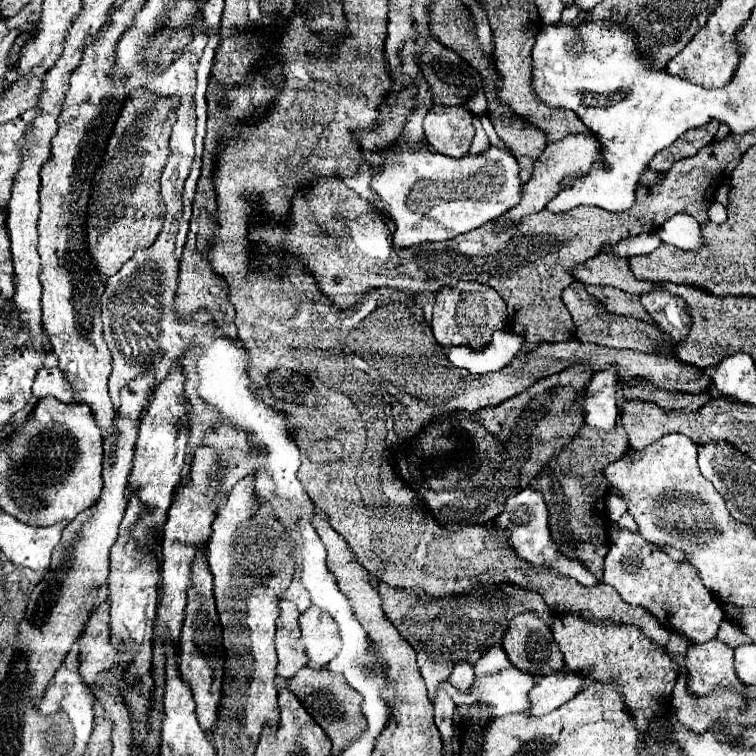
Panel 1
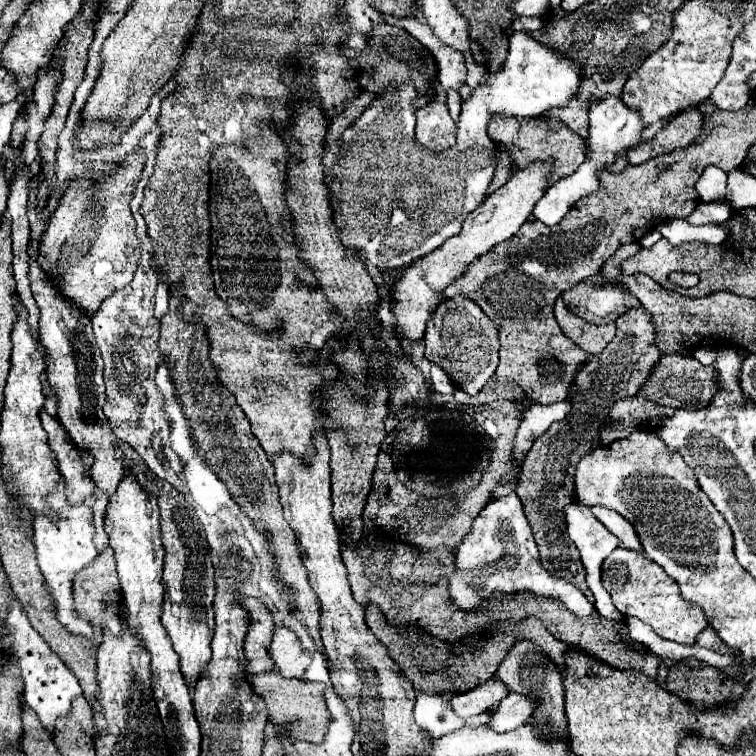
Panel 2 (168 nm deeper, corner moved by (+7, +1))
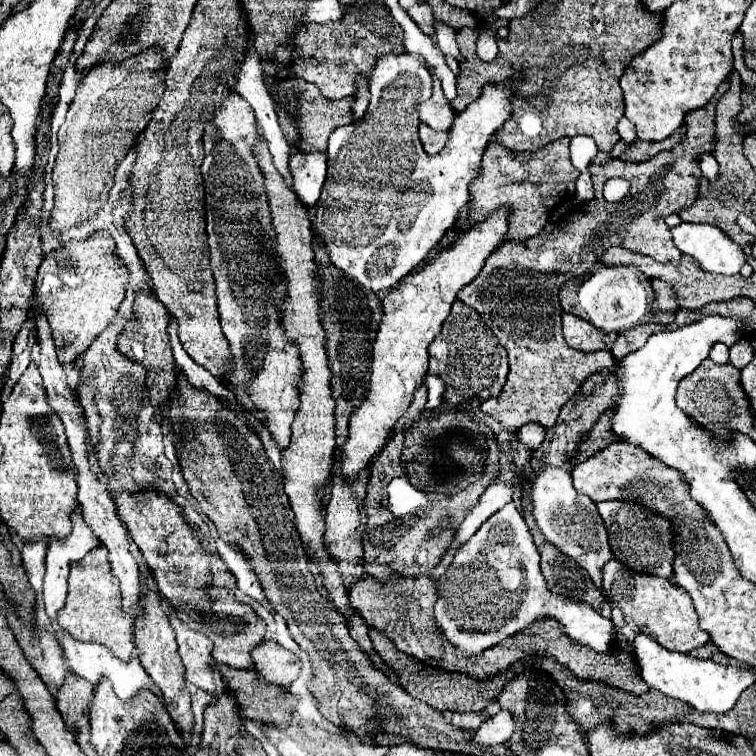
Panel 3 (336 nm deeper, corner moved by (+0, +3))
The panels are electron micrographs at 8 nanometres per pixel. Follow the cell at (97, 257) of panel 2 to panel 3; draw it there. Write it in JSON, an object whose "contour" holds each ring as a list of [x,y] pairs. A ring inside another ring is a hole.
{"contour":[[[95,232],[87,240],[65,242],[43,256],[35,278],[37,304],[31,308],[31,314],[41,310],[47,316],[61,364],[81,356],[95,336],[105,330],[125,298],[127,282],[129,270],[119,260],[115,240],[109,234]]]}

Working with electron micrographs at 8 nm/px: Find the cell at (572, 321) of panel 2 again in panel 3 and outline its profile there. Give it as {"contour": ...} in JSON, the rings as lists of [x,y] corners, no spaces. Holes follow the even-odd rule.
{"contour":[[[563,312],[561,318],[563,318],[563,336],[567,344],[581,352],[611,350],[619,336],[615,332],[601,332],[593,328],[593,324],[587,324],[583,318],[577,318],[567,312]]]}

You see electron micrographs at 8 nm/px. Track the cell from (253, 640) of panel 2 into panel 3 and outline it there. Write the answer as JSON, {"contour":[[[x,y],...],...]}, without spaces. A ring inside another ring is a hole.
{"contour":[[[211,588],[211,596],[213,596],[213,606],[211,610],[207,610],[205,614],[195,614],[195,612],[177,612],[177,616],[187,622],[193,630],[203,632],[213,644],[213,658],[217,662],[223,662],[231,668],[241,668],[241,670],[251,670],[253,668],[253,660],[251,660],[251,650],[255,648],[255,644],[263,642],[267,624],[261,616],[257,616],[257,612],[245,604],[235,600],[235,594],[227,588]]]}

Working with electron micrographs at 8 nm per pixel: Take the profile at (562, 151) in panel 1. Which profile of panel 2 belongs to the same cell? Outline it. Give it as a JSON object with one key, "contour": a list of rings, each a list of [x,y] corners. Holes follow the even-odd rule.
{"contour":[[[534,162],[526,170],[518,170],[516,174],[512,174],[502,188],[490,194],[484,204],[480,204],[476,210],[472,210],[472,214],[468,214],[460,234],[448,238],[448,242],[444,242],[440,250],[434,250],[426,258],[416,260],[402,272],[402,278],[396,280],[390,288],[394,302],[392,314],[396,316],[396,336],[400,340],[408,340],[410,344],[420,342],[424,338],[428,320],[432,318],[436,306],[442,302],[444,288],[458,280],[478,256],[486,254],[488,250],[492,250],[492,246],[512,238],[518,232],[518,228],[532,214],[534,204],[546,192],[546,180],[552,168],[548,164],[552,162]]]}

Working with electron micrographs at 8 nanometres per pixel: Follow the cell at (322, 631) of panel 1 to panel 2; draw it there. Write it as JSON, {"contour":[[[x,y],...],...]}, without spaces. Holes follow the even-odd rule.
{"contour":[[[284,626],[274,630],[274,638],[268,652],[274,662],[274,668],[280,672],[282,678],[302,678],[304,670],[312,660],[312,656],[300,648],[300,642],[294,632]]]}

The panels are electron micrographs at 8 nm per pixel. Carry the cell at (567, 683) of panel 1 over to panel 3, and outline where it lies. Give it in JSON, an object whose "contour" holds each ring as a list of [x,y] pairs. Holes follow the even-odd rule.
{"contour":[[[499,710],[495,716],[485,720],[479,730],[475,732],[473,740],[483,744],[483,746],[493,746],[493,744],[503,744],[511,738],[515,732],[515,718],[509,710]]]}

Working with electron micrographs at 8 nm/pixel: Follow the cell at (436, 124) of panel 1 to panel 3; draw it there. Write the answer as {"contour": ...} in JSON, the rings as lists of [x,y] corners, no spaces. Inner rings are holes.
{"contour":[[[421,124],[419,126],[419,136],[421,136],[421,142],[423,142],[423,148],[429,152],[429,154],[437,154],[443,150],[443,146],[447,144],[449,140],[449,130],[443,130],[443,132],[435,132],[431,126],[427,124]]]}

